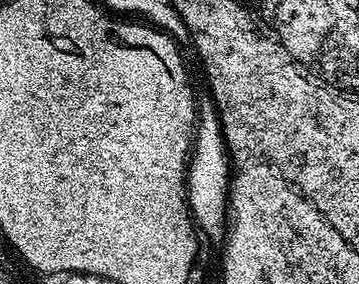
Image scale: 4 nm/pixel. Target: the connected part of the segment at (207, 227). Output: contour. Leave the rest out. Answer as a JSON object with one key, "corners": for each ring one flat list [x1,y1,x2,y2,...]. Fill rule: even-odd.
{"corners":[[210,98,198,102,195,111,194,138,190,150,189,167,186,169,186,197,190,216,198,232,211,243,222,244,227,235,228,192,231,188,229,152,225,148,221,121,217,108]]}

